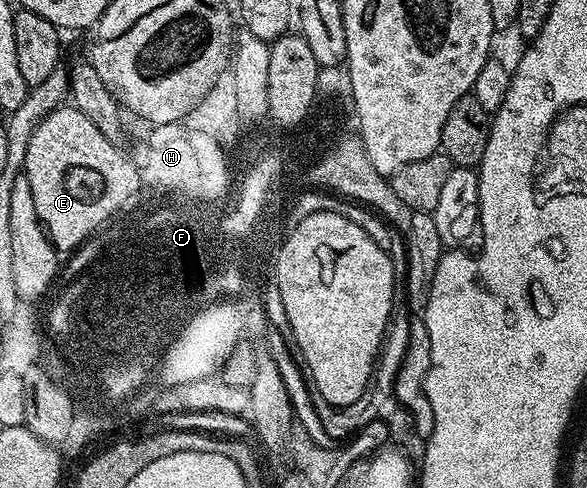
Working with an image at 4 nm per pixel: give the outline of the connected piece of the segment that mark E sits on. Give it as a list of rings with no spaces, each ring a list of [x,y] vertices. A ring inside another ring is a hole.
[[[62,105],[49,113],[36,127],[28,143],[25,153],[22,174],[29,181],[29,189],[33,191],[33,205],[37,209],[37,217],[47,232],[51,246],[56,252],[71,253],[86,241],[87,230],[103,219],[116,204],[125,198],[136,197],[140,190],[140,178],[132,172],[132,160],[119,152],[116,144],[107,140],[103,133],[89,121],[88,117],[74,105]]]

